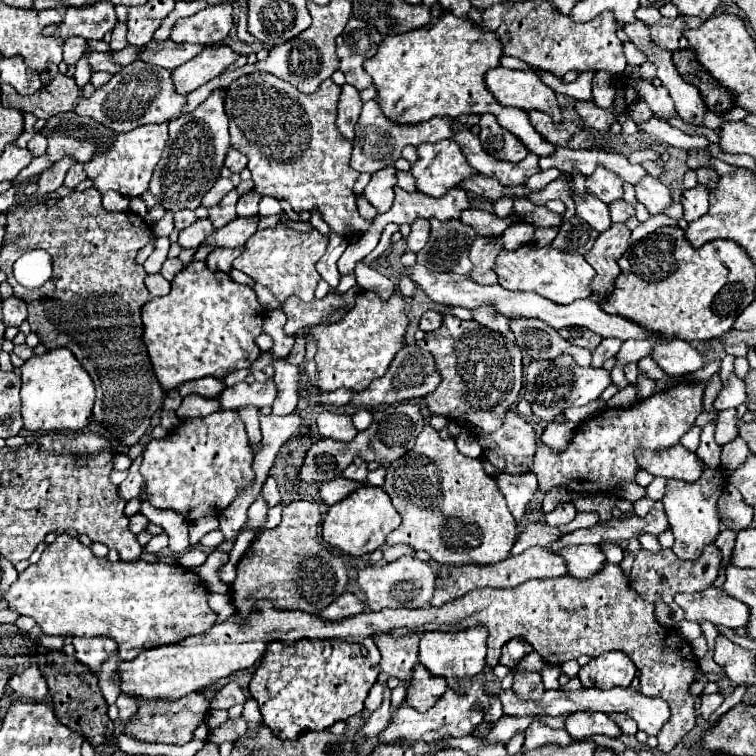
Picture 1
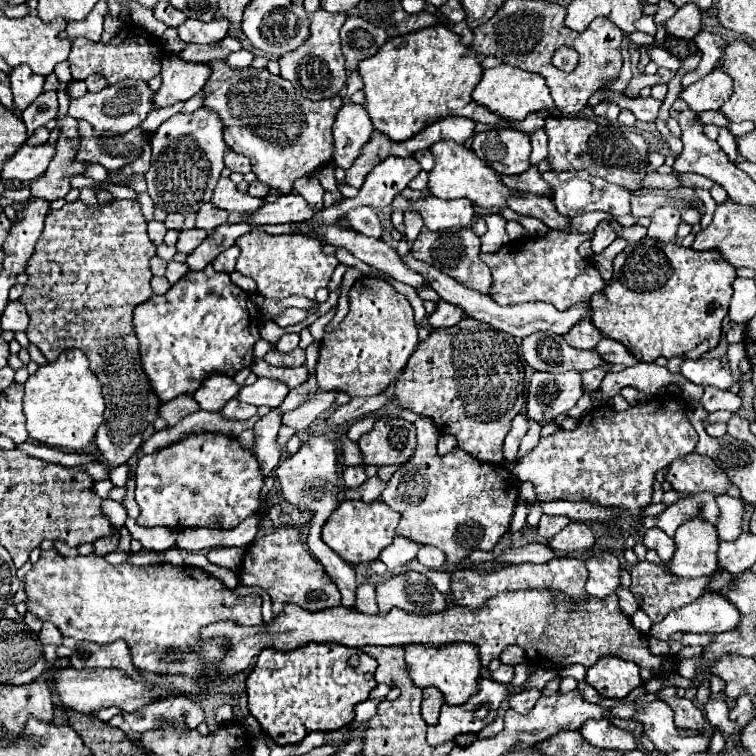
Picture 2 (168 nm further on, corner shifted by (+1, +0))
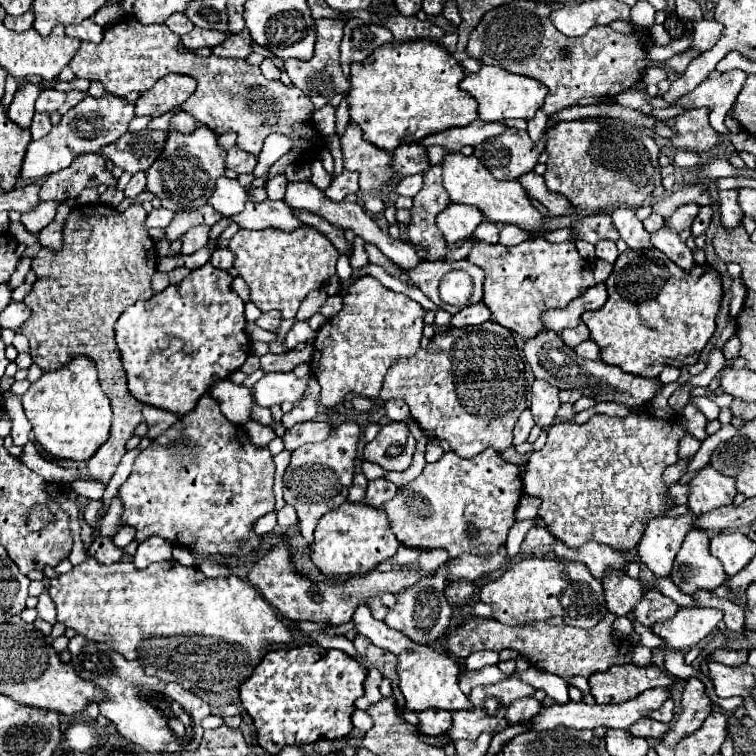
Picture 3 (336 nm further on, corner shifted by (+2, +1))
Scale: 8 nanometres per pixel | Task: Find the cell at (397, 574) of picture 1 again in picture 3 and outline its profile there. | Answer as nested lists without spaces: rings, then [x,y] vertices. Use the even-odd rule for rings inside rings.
[[[440,571],[438,575],[434,575],[430,579],[420,579],[418,585],[396,595],[396,599],[398,599],[396,607],[384,619],[384,623],[388,627],[404,633],[418,645],[434,645],[448,633],[452,609],[448,607],[448,601],[444,597],[444,571]]]

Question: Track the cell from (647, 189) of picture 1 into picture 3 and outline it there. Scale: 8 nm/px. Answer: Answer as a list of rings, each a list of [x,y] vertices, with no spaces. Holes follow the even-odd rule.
[[[664,225],[660,231],[652,233],[652,243],[656,249],[660,249],[668,259],[672,259],[684,271],[690,271],[696,265],[692,251],[686,247],[686,243],[680,241],[678,233],[672,231],[670,227]]]

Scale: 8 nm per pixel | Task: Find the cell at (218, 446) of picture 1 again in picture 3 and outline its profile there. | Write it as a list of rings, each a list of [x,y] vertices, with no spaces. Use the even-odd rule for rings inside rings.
[[[200,399],[196,409],[178,419],[150,447],[146,447],[134,461],[132,473],[120,487],[118,497],[122,501],[120,527],[128,525],[136,529],[136,543],[148,537],[164,537],[172,545],[186,547],[198,555],[224,555],[244,557],[254,549],[254,539],[262,539],[252,531],[254,523],[274,511],[274,461],[266,447],[256,447],[244,435],[244,429],[232,425],[220,411],[216,399]]]

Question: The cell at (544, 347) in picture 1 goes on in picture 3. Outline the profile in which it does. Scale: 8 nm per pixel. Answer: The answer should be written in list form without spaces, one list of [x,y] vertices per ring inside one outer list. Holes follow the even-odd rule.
[[[544,331],[544,333],[536,335],[534,339],[530,339],[524,345],[524,355],[526,355],[526,359],[528,359],[536,379],[544,379],[544,381],[548,381],[550,385],[554,385],[558,389],[572,389],[572,387],[576,387],[584,397],[596,399],[598,403],[614,401],[614,403],[626,405],[630,409],[636,409],[640,405],[650,403],[656,397],[656,393],[662,389],[662,383],[658,379],[646,379],[646,377],[628,375],[628,373],[624,373],[618,367],[606,365],[604,361],[580,359],[574,353],[574,349],[564,347],[564,341],[554,331]]]

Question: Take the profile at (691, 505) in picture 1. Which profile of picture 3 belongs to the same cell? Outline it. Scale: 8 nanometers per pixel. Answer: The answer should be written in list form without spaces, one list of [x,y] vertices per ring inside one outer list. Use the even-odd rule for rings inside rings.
[[[704,529],[690,531],[674,559],[670,579],[686,595],[694,595],[700,589],[714,591],[728,579],[720,561],[708,551],[708,543],[710,537]]]

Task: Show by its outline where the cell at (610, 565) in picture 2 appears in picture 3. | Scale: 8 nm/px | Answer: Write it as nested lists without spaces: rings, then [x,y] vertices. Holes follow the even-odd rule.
[[[610,569],[604,575],[602,585],[608,601],[608,611],[614,613],[616,617],[624,617],[630,611],[634,611],[636,603],[644,597],[644,589],[640,581],[614,569]]]

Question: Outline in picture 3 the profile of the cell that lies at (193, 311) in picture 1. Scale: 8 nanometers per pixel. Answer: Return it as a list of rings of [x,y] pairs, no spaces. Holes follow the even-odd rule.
[[[206,263],[204,267],[190,271],[190,275],[188,275],[184,281],[180,281],[178,285],[170,285],[168,289],[164,289],[162,293],[156,293],[156,295],[154,295],[152,299],[148,299],[148,301],[138,301],[138,303],[134,303],[132,307],[128,307],[128,309],[120,315],[120,319],[118,319],[116,325],[114,325],[114,331],[116,331],[116,347],[118,347],[118,353],[120,353],[124,371],[126,371],[128,389],[130,389],[130,395],[132,395],[132,397],[136,397],[136,399],[138,399],[140,403],[144,403],[144,405],[154,405],[154,407],[172,411],[172,413],[176,413],[178,417],[182,417],[182,415],[186,415],[188,411],[192,411],[192,409],[196,407],[198,399],[200,399],[204,393],[208,393],[208,389],[212,387],[212,383],[230,377],[230,373],[234,373],[236,369],[242,367],[242,363],[246,361],[246,357],[248,357],[248,353],[250,353],[250,339],[248,339],[248,335],[246,335],[246,331],[244,331],[244,325],[246,325],[244,301],[230,289],[230,283],[232,283],[232,277],[230,277],[226,271],[216,269],[216,267],[212,267],[210,263]],[[170,335],[184,339],[186,345],[184,345],[184,349],[182,349],[180,353],[176,353],[176,355],[172,355],[172,357],[166,357],[162,351],[168,349],[168,337],[170,337]]]

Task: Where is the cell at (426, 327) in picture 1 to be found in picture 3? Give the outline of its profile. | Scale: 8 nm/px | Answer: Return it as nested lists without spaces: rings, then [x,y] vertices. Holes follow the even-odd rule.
[[[476,303],[476,305],[468,305],[460,313],[456,313],[452,317],[452,327],[480,325],[480,323],[486,323],[490,319],[492,319],[492,313],[488,311],[488,307],[484,307],[484,303]]]

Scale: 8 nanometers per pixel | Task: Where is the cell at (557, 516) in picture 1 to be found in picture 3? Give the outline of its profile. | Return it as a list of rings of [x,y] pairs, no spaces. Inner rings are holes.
[[[534,525],[534,527],[528,531],[528,535],[524,537],[524,541],[522,541],[522,545],[520,545],[520,553],[524,555],[524,553],[528,553],[528,551],[534,549],[534,547],[540,547],[540,545],[554,545],[554,543],[556,543],[556,539],[548,533],[546,527]]]

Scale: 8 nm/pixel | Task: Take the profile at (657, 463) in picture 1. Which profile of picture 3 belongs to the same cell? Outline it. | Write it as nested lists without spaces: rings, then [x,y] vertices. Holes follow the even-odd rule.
[[[706,465],[692,481],[690,481],[690,499],[688,507],[696,515],[704,515],[712,509],[732,505],[736,495],[734,479],[718,473],[710,465]]]

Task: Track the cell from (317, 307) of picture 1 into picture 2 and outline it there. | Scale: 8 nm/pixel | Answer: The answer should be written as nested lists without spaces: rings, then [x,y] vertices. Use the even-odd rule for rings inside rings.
[[[287,308],[285,312],[281,312],[275,322],[281,326],[281,328],[287,328],[287,326],[293,326],[293,324],[299,324],[299,322],[305,322],[309,316],[309,310],[301,310],[301,308]]]

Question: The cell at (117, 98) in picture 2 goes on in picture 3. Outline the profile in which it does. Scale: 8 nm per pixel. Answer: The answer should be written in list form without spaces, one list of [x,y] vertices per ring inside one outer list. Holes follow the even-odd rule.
[[[106,93],[100,99],[86,97],[76,107],[72,107],[66,115],[62,115],[62,121],[52,127],[52,131],[28,145],[28,153],[24,157],[22,165],[22,179],[44,179],[60,169],[66,169],[72,165],[76,155],[82,153],[98,153],[104,145],[114,143],[120,135],[126,133],[128,123],[134,119],[134,105],[124,103],[120,97]]]

